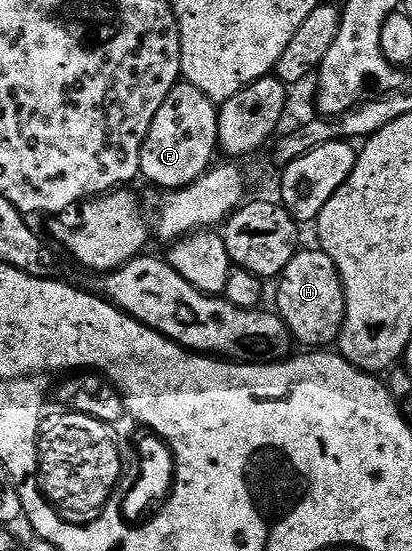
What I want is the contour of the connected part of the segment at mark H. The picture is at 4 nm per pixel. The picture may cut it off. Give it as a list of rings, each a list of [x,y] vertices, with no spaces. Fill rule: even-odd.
[[[322,250],[303,251],[296,251],[289,266],[285,266],[282,276],[278,277],[279,293],[275,296],[274,307],[277,315],[287,323],[296,345],[304,344],[302,347],[307,350],[323,350],[339,339],[343,320],[347,317],[347,299],[333,258]]]

